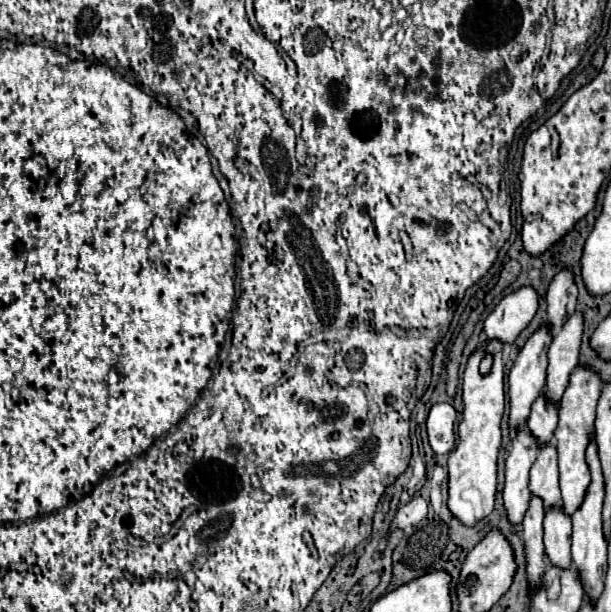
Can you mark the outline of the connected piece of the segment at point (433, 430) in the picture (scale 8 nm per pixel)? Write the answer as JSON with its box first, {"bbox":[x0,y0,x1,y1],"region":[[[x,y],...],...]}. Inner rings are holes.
{"bbox":[427,402,457,454],"region":[[[447,402],[435,404],[431,408],[427,417],[427,435],[431,448],[437,454],[449,454],[453,450],[455,418],[457,418],[457,412]]]}

